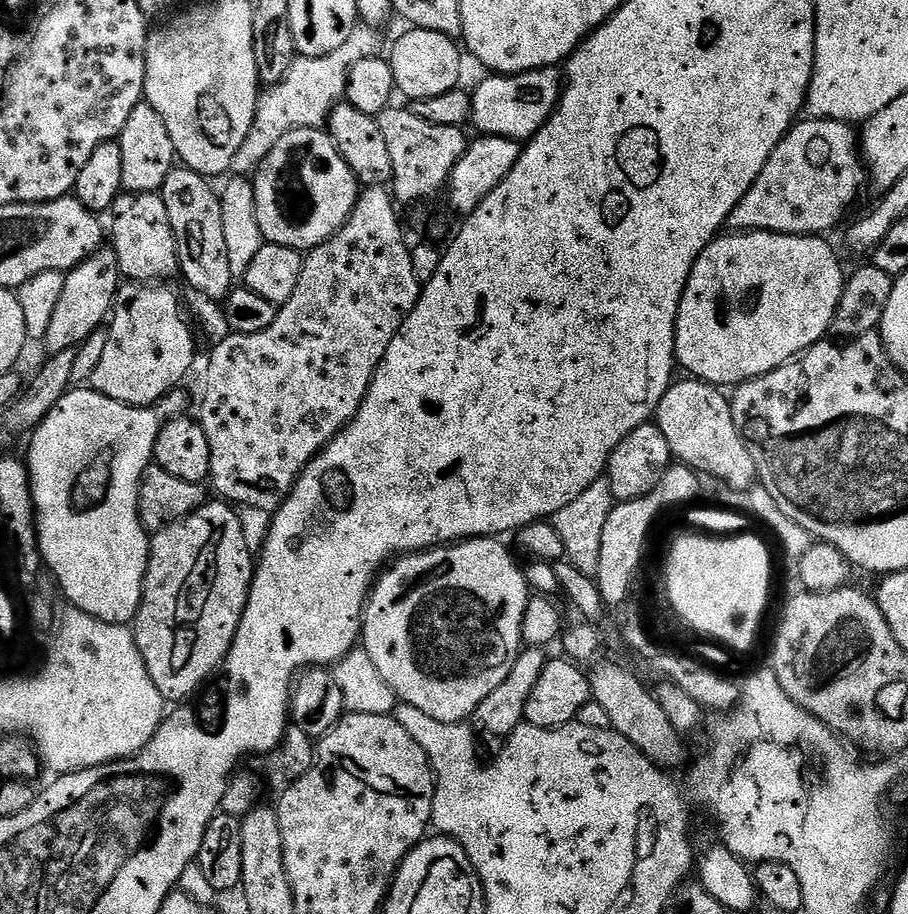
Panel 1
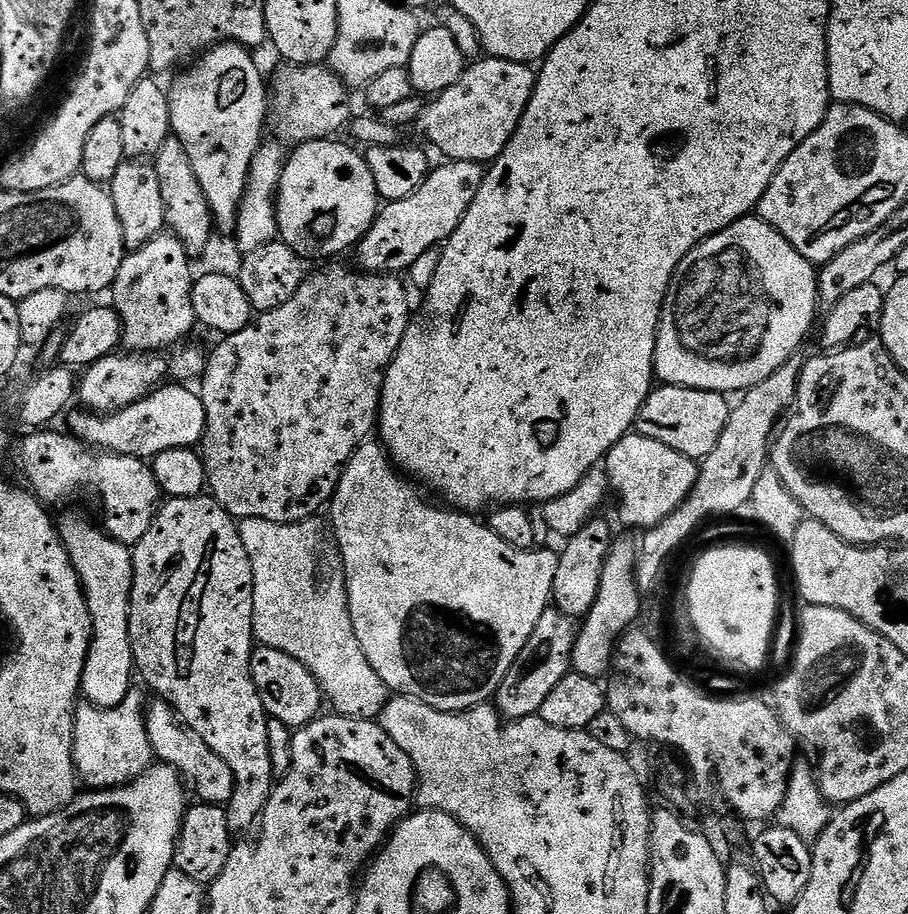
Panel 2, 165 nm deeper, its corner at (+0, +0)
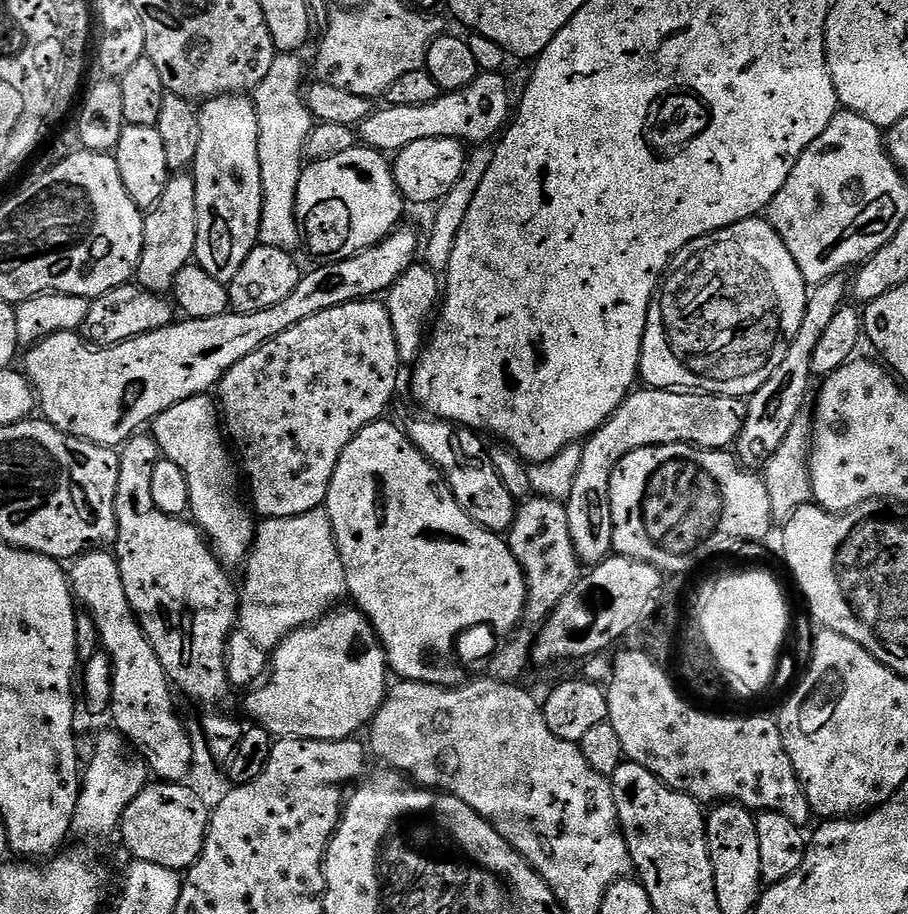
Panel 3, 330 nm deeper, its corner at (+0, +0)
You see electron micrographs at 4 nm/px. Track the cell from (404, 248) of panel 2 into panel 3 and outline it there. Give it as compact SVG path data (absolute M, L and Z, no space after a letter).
M397 227L396 231L373 248L355 252L352 256L336 258L331 262L317 263L320 265L313 272L305 271L301 275L298 286L294 286L294 291L287 298L266 310L257 310L255 314L238 314L229 310L218 318L197 320L180 318L165 328L159 328L150 334L142 334L112 348L89 346L83 335L75 332L54 334L50 338L38 341L25 351L28 353L24 356L22 371L36 391L38 408L43 419L68 436L80 436L83 440L104 444L107 448L123 445L131 436L137 435L143 429L140 427L144 423L145 427L155 420L158 414L170 410L170 406L191 396L211 393L228 373L230 366L242 362L246 354L254 354L254 350L270 342L270 338L278 338L278 334L290 330L290 326L298 326L302 318L310 318L310 314L322 314L322 310L330 310L346 302L376 298L387 293L394 281L418 256L416 232L412 228L404 227Z

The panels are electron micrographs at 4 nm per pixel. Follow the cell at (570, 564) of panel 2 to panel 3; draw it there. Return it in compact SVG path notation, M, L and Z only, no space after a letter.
M647 386L641 389L641 392L639 390L629 392L622 406L618 406L613 416L582 444L582 463L578 465L578 474L574 474L574 490L570 490L570 498L566 501L566 507L573 548L578 554L581 565L584 566L598 565L613 555L614 526L610 514L608 487L610 478L616 469L616 463L626 458L626 454L639 448L653 448L656 444L695 444L698 448L728 450L735 445L744 425L748 405L739 396L714 396L701 394L695 390L669 390Z

